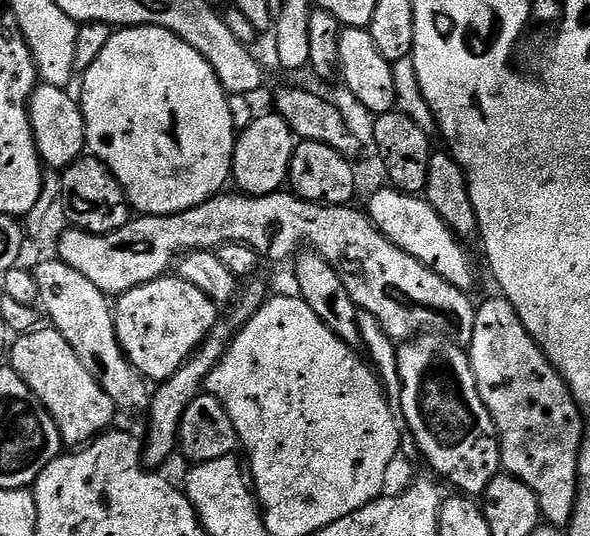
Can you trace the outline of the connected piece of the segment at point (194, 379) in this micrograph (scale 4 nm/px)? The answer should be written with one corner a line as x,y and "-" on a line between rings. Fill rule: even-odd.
251,280
250,286
246,289
246,294
239,296
237,300
229,306
228,312
224,319
219,320
218,324
212,327
212,331
207,335
206,340
194,350
194,356
190,360
185,361
176,372
172,374
166,381
161,382
151,392
150,407
148,416
150,422
146,425
146,441
144,437
144,444
140,449
140,456
143,465
151,471
161,470
162,464
169,459
173,453
179,448
178,443
178,428
182,422
184,411
188,411
188,407
197,399
203,392
206,376
210,374
219,361
226,353
226,348
229,347
230,342
233,341
235,333
238,332
242,326
248,323
248,319
260,306
264,300
262,294
262,285
258,281
-
242,297
242,298
241,298

